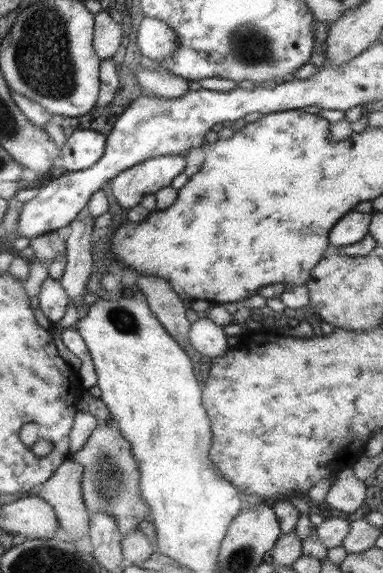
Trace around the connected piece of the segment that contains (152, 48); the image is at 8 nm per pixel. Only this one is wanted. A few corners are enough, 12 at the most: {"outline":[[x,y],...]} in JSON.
{"outline":[[143,16],[135,45],[160,62],[176,50],[177,38],[158,19]]}

